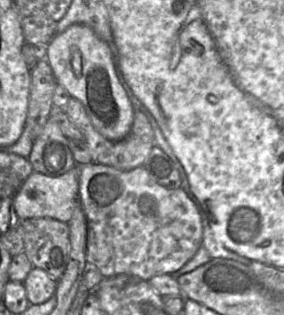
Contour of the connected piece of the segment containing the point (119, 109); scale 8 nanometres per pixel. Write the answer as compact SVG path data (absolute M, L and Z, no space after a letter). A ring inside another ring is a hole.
M73 24L48 43L46 59L57 84L80 100L96 130L105 138L118 141L131 130L134 108L120 84L111 48L87 25Z

